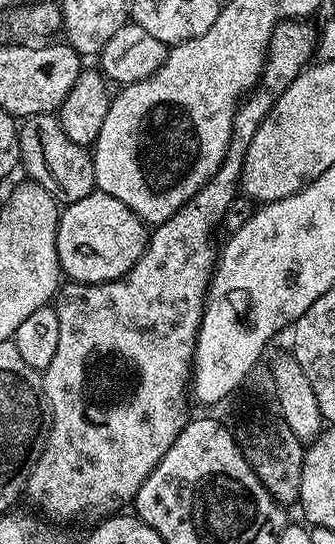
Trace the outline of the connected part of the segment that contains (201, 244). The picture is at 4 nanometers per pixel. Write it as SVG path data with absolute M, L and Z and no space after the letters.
M306 20L279 21L278 27L272 32L270 43L266 49L266 63L262 69L262 77L259 83L238 103L238 111L234 113L234 119L232 120L230 146L226 150L226 155L220 164L220 168L210 177L208 184L204 184L200 188L200 192L196 192L196 196L192 196L192 200L188 200L188 204L180 207L168 220L157 223L153 227L146 244L146 250L140 256L140 260L136 260L136 264L132 269L127 274L123 274L121 278L111 282L88 284L87 282L67 281L61 287L60 293L56 298L56 309L58 319L60 320L60 341L56 344L56 356L52 356L52 364L48 364L48 368L42 374L44 398L48 403L49 409L50 406L54 409L54 419L51 422L49 419L48 433L44 438L42 455L38 457L37 462L33 463L24 491L25 497L27 499L30 497L31 504L39 506L43 510L41 513L47 519L53 520L58 524L70 524L66 522L74 522L77 518L101 520L113 515L115 512L121 511L125 507L122 506L125 502L126 505L133 503L140 484L144 484L144 480L148 480L148 476L156 468L156 464L160 464L164 452L168 452L168 448L172 448L172 444L178 439L182 429L185 428L188 421L186 398L188 402L188 383L192 378L194 345L198 339L198 329L202 323L202 309L206 307L206 290L210 287L210 277L214 274L214 264L217 262L220 253L219 247L217 245L214 247L214 229L216 231L219 229L228 204L232 204L232 200L239 193L244 156L246 155L248 144L252 144L252 136L256 136L256 128L260 128L260 124L265 120L267 112L274 107L274 101L286 91L288 84L292 84L292 80L296 80L296 76L300 76L300 72L311 65L312 59L315 57L316 47L319 42L319 31L315 28L313 30L309 26L310 24Z

